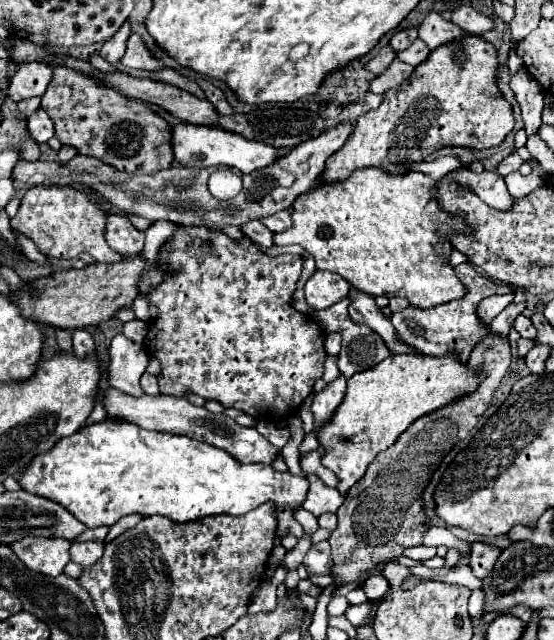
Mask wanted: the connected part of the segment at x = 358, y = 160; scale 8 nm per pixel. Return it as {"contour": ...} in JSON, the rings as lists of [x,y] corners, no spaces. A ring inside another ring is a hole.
{"contour":[[[465,35],[461,41],[451,41],[429,53],[429,61],[423,61],[415,67],[415,73],[409,77],[401,89],[389,89],[383,95],[383,103],[375,111],[367,111],[357,117],[353,137],[341,147],[339,153],[329,157],[323,181],[343,181],[355,169],[361,167],[385,167],[389,173],[407,173],[409,163],[423,161],[429,153],[447,145],[463,145],[473,149],[497,147],[507,133],[511,133],[515,119],[513,107],[497,87],[497,49],[493,43],[485,41],[479,35]]]}

